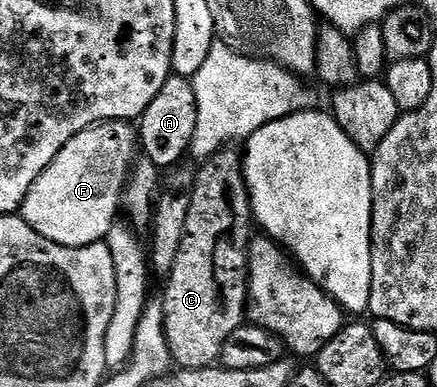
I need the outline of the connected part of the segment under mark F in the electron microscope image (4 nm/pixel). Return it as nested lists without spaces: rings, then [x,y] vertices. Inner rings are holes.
[[[103,121],[74,135],[30,187],[22,210],[25,223],[62,247],[101,244],[117,224],[116,212],[121,212],[124,186],[137,157],[138,133],[129,122]]]

